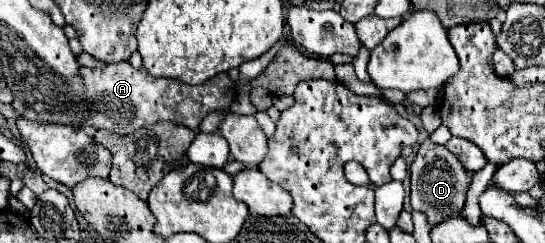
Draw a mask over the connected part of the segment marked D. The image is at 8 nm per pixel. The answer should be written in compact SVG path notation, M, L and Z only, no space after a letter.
M426 139L418 153L416 159L410 165L410 177L412 177L412 193L410 193L410 205L414 211L420 211L426 215L428 225L438 225L438 221L446 221L450 217L460 217L464 219L464 201L466 193L472 185L472 175L462 169L462 163L450 153L446 147L432 143Z

